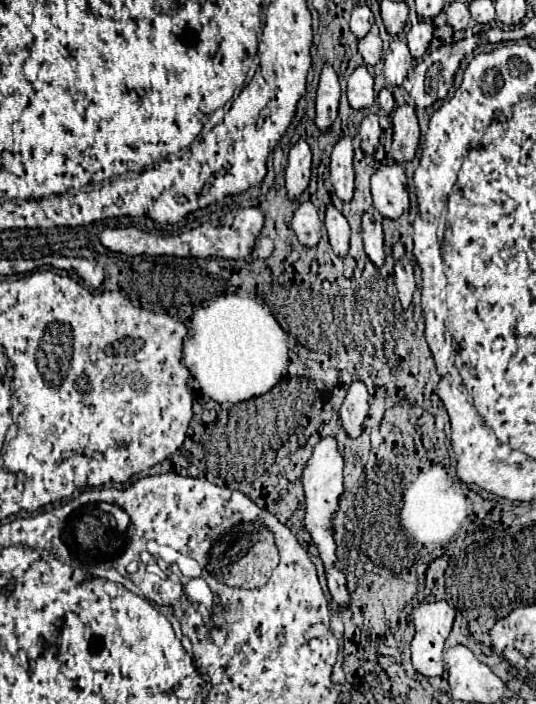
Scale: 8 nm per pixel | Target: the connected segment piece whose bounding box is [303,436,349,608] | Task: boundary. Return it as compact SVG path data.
M327 436L323 438L315 450L313 450L313 456L309 458L309 464L307 468L303 470L303 488L305 488L305 528L307 532L311 534L315 546L317 546L317 552L319 552L319 558L323 560L323 566L325 566L325 574L327 574L327 584L329 584L329 592L331 592L331 598L337 606L341 608L347 608L349 606L349 590L347 590L347 578L345 574L337 568L337 552L335 552L335 540L333 540L333 520L335 520L335 514L339 510L339 496L343 494L343 458L337 450L337 442L333 436Z

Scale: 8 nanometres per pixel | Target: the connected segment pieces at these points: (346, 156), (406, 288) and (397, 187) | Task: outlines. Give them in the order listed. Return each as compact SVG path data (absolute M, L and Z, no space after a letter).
M341 138L331 154L331 182L335 194L343 202L351 202L353 198L353 144L351 138Z
M397 244L393 248L393 258L395 258L395 286L399 292L399 300L403 308L409 308L411 296L415 292L415 278L413 278L413 264L405 254L403 244Z
M401 164L381 166L371 176L371 194L373 206L383 218L397 220L409 210L409 192L407 176Z

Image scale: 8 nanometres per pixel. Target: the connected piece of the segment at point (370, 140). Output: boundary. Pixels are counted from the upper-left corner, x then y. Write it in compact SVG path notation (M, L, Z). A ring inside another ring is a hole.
M367 114L365 120L359 126L359 138L361 138L361 150L365 154L373 154L379 144L379 120L377 114Z

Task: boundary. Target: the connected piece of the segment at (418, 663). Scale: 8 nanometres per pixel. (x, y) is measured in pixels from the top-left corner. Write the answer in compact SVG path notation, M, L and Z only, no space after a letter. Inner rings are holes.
M423 602L415 614L415 638L411 642L411 662L423 676L441 676L445 670L443 646L451 632L455 610L445 602Z

